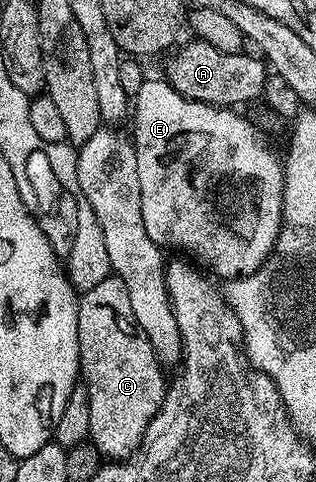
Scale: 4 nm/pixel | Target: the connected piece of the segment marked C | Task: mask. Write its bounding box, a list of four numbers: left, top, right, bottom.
[77,275,165,461]

